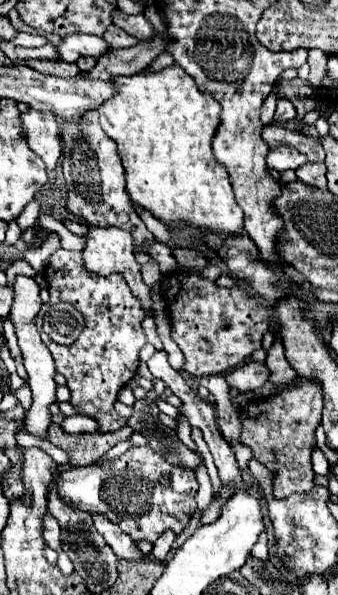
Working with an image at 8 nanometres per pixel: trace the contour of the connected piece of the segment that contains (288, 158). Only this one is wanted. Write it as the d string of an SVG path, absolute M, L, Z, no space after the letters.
M284 145L276 147L276 149L270 149L270 153L268 153L268 167L278 169L278 171L298 169L306 161L308 161L308 157L304 153L298 153L296 149L284 147Z

